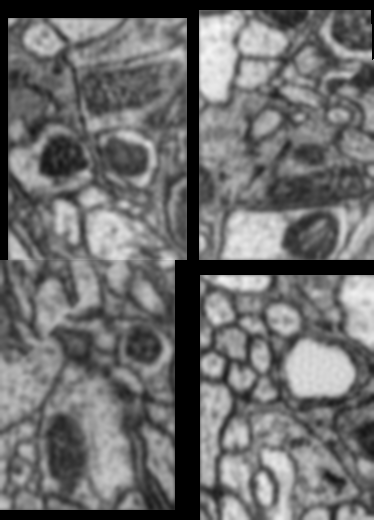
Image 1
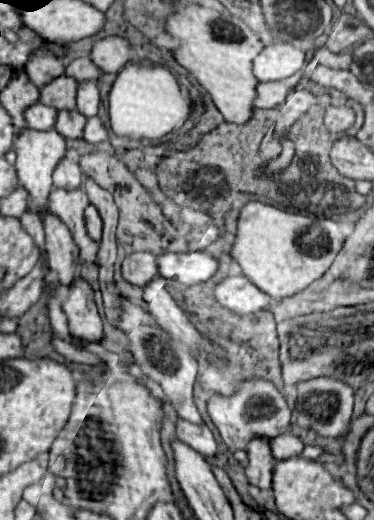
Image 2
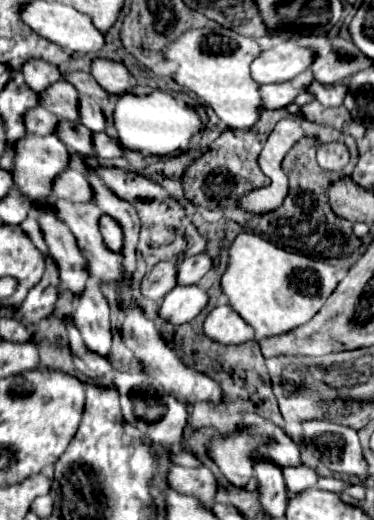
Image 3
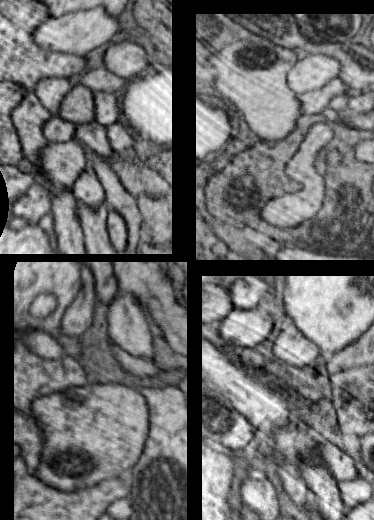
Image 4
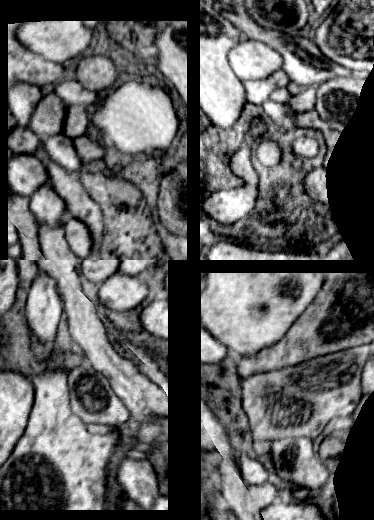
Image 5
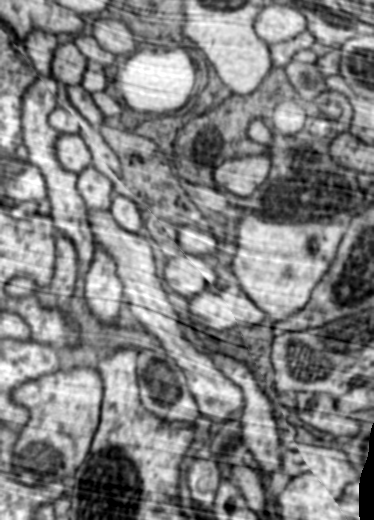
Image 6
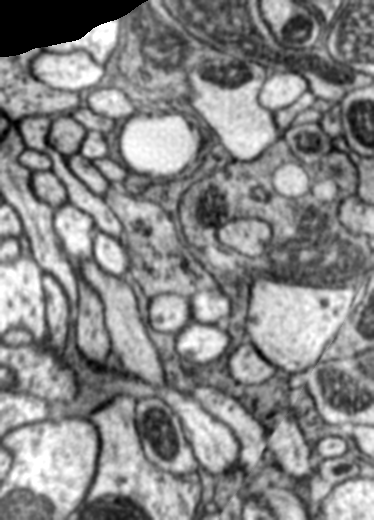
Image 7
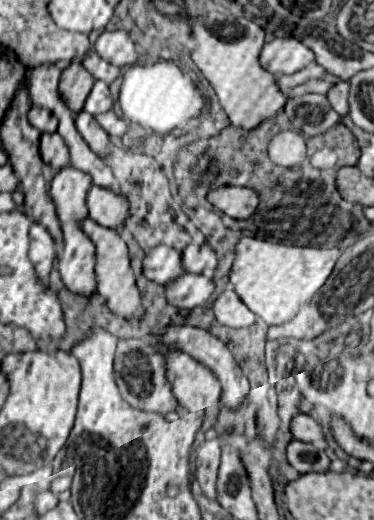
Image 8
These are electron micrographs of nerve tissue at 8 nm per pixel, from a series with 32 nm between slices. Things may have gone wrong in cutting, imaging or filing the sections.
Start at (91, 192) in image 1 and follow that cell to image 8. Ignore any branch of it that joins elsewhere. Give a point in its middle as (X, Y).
(303, 457)

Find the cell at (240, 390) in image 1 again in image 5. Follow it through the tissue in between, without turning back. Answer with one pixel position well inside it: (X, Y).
(60, 148)

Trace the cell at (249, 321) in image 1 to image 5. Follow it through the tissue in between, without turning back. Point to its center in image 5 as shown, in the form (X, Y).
(71, 92)

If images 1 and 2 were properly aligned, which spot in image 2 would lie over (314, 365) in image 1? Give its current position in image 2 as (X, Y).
(139, 96)

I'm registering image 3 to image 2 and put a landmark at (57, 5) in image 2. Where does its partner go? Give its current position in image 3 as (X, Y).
(52, 7)

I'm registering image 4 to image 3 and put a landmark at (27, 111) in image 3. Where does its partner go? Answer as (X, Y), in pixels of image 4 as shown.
(42, 121)

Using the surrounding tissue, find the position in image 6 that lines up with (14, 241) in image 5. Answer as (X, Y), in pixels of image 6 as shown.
(44, 200)

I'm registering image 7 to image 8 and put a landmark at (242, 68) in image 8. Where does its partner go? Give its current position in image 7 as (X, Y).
(247, 107)

